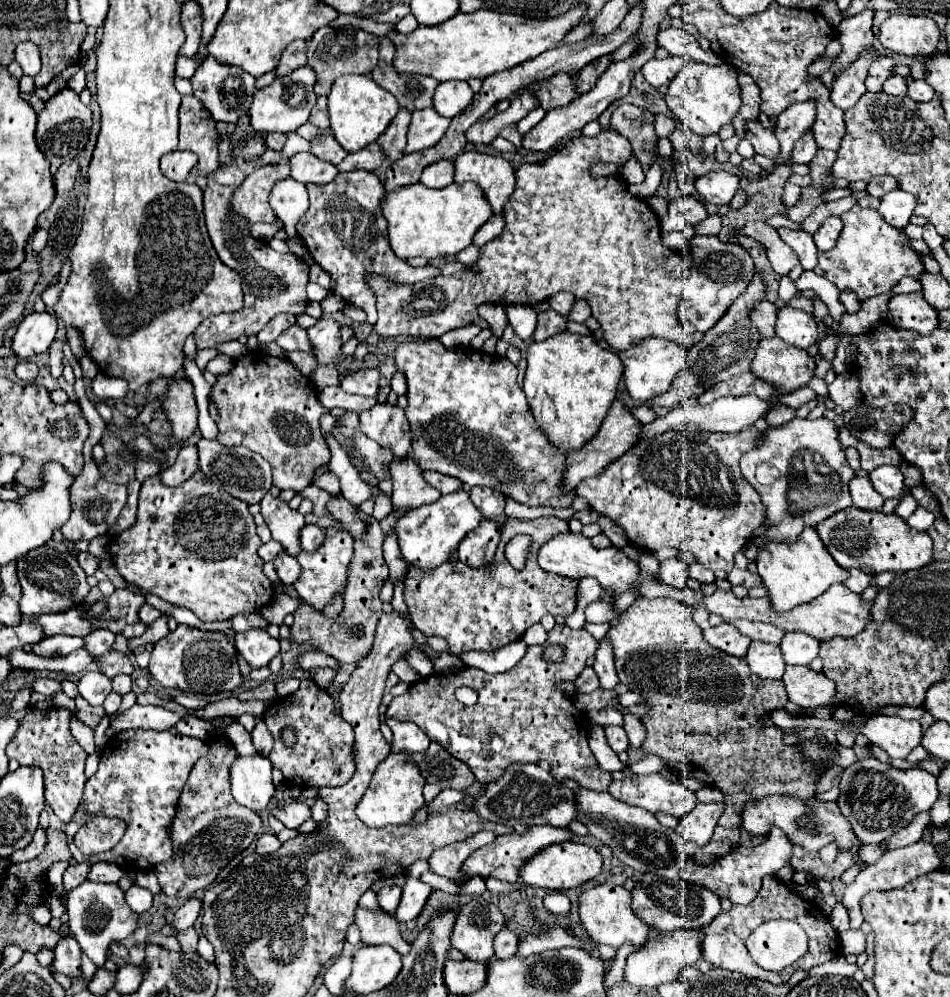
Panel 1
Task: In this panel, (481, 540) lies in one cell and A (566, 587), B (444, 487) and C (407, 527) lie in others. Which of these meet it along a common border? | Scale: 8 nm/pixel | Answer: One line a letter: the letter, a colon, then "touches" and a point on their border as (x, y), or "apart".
A: touches (492, 559)
B: apart
C: touches (469, 533)

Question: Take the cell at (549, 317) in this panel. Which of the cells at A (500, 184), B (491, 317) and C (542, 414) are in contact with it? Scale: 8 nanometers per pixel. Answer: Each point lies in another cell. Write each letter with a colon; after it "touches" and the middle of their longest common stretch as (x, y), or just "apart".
A: apart
B: apart
C: touches (549, 336)

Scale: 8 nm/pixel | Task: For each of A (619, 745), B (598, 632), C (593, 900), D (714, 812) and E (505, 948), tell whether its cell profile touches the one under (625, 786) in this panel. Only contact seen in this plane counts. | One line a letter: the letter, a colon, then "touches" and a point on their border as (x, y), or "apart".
A: apart
B: apart
C: apart
D: touches (690, 811)
E: apart

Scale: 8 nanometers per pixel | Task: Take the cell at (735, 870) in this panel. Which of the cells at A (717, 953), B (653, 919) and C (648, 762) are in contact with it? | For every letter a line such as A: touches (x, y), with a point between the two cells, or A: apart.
A: touches (758, 891)
B: touches (702, 886)
C: apart

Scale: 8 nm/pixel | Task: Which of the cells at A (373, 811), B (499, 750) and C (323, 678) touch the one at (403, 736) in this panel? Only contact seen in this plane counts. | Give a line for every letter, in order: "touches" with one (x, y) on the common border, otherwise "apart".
A: touches (402, 751)
B: touches (414, 724)
C: apart

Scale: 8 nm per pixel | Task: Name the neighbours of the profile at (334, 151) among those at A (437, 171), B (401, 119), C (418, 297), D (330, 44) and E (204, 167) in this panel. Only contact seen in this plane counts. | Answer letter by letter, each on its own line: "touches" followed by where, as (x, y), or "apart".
A: apart
B: apart
C: apart
D: apart
E: apart

